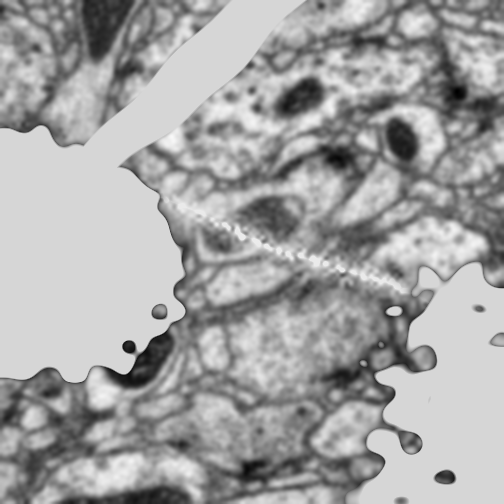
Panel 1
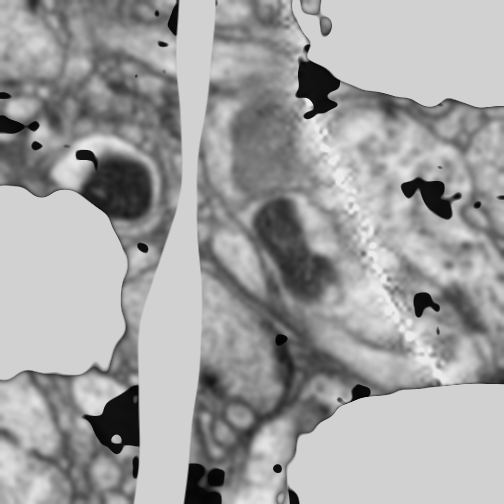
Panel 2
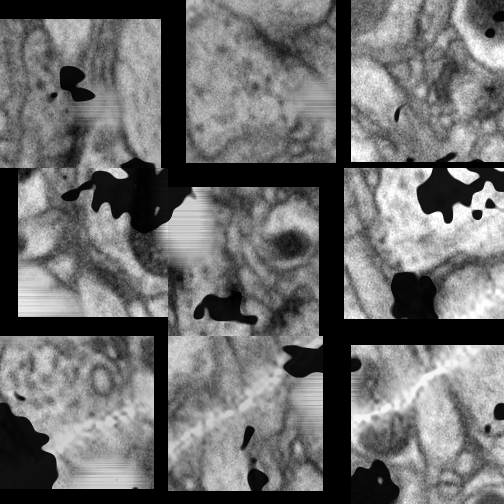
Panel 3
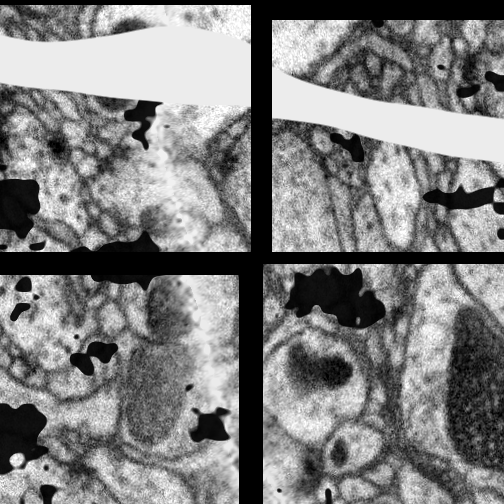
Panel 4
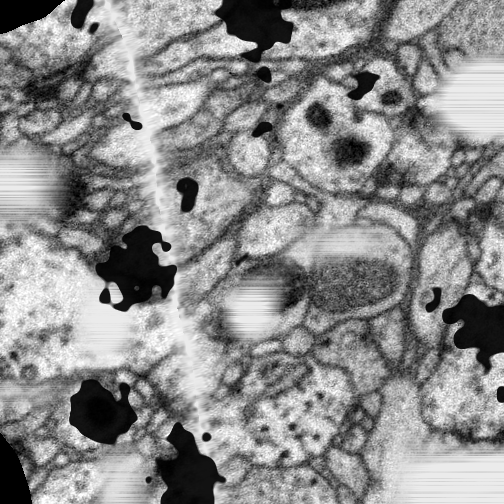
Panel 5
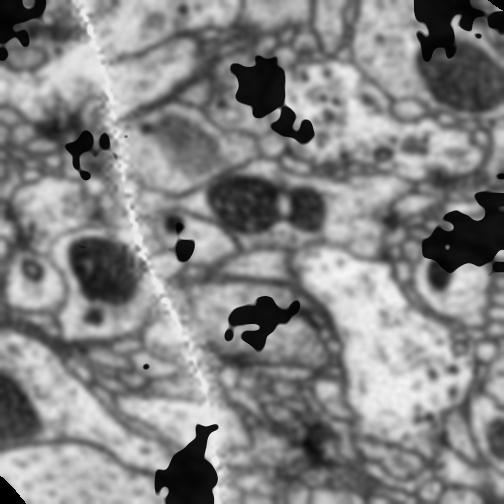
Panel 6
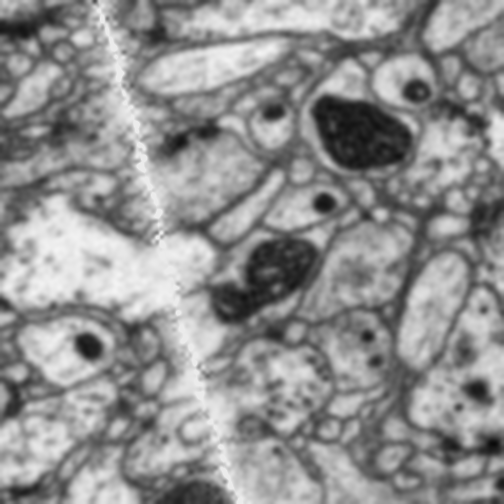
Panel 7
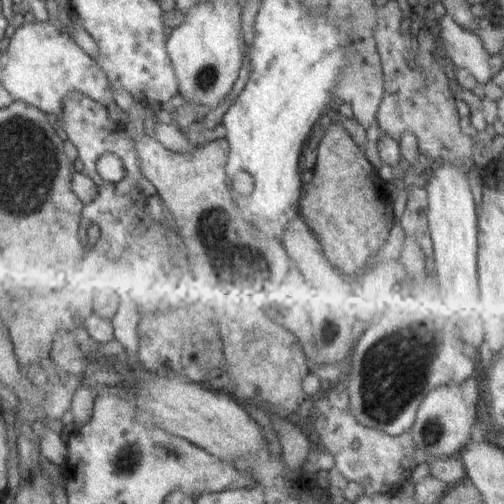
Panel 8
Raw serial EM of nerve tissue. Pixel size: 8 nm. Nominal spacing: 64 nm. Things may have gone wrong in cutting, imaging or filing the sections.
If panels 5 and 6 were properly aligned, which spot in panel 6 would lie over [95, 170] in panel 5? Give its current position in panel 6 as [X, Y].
[264, 434]

